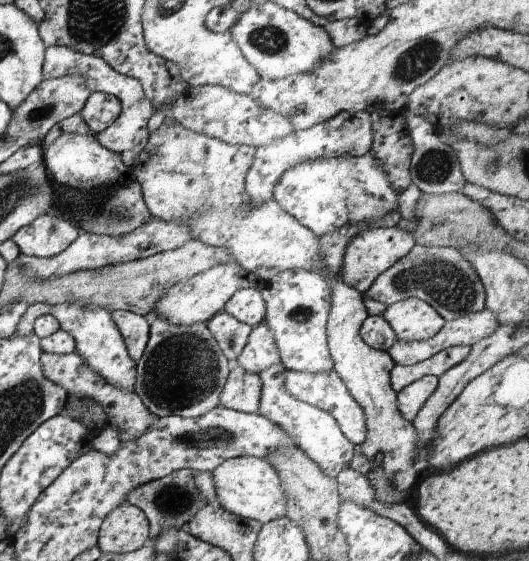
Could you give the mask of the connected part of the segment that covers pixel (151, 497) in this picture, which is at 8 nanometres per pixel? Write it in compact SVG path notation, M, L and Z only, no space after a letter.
M177 469L166 473L162 478L147 482L136 487L127 496L130 504L140 507L147 516L150 525L150 540L154 540L162 531L182 529L195 519L201 508L207 506L195 479L194 469Z

